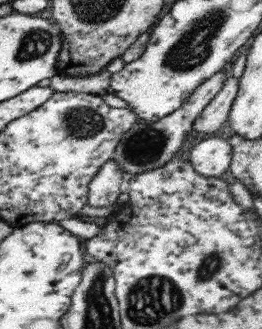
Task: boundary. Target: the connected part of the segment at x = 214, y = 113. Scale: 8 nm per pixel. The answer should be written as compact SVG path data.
M234 76L226 78L222 89L212 98L212 101L201 111L195 119L193 129L201 136L206 133L220 134L226 125L229 113L238 95L239 82Z

